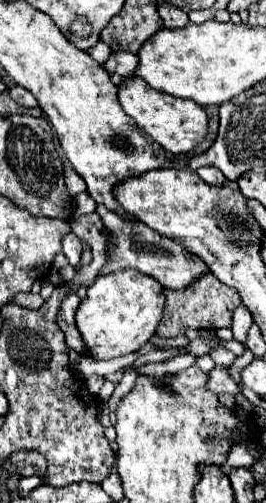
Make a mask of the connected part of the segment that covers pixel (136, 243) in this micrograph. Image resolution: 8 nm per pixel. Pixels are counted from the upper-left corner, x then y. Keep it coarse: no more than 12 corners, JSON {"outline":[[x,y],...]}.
{"outline":[[97,204],[113,242],[99,274],[123,268],[165,288],[209,274],[199,256]]}

